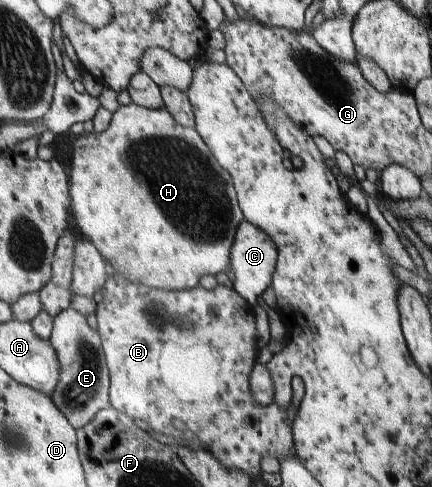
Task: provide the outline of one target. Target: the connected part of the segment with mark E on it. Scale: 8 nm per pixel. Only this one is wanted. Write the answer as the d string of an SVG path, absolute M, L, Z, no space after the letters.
M68 308L55 316L50 342L54 346L54 350L58 352L58 358L60 358L60 382L51 396L58 408L65 413L70 424L74 425L74 428L84 428L86 424L90 424L98 416L98 412L112 406L111 374L100 333L88 324L88 318L84 314L80 314L74 308Z

